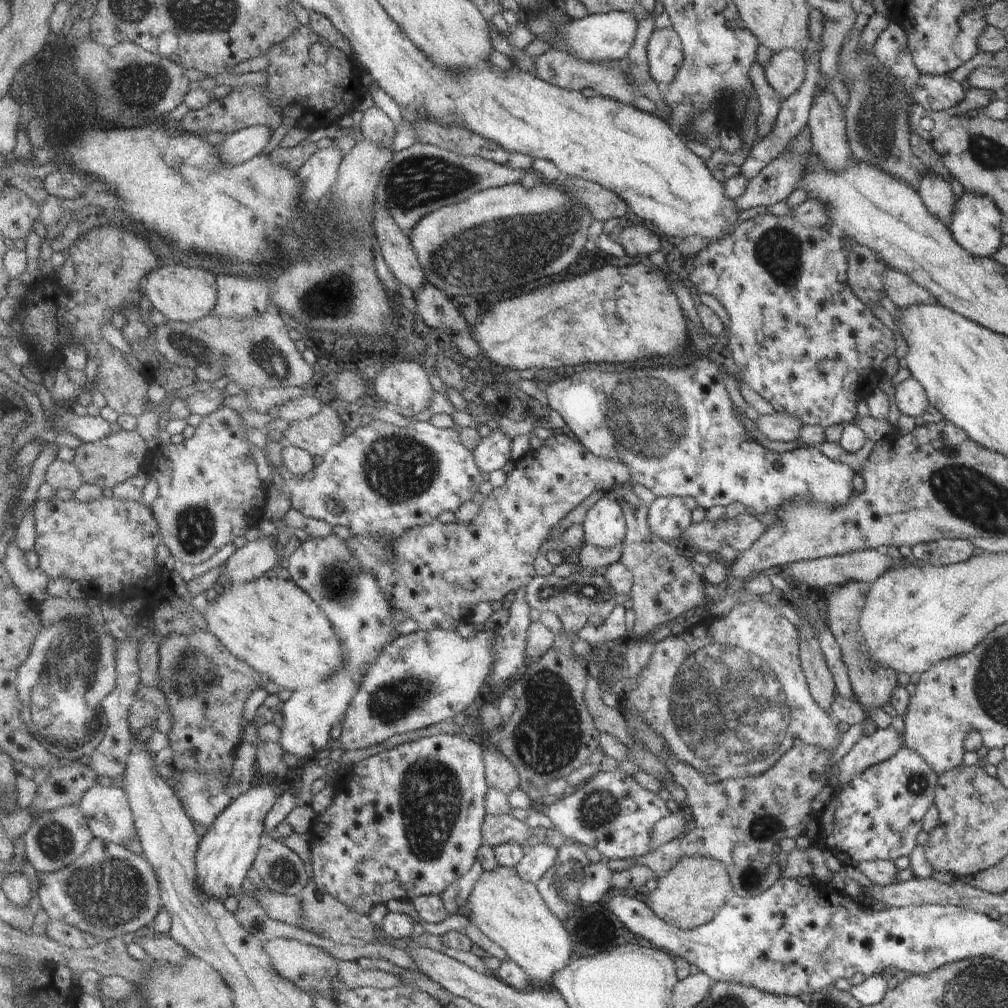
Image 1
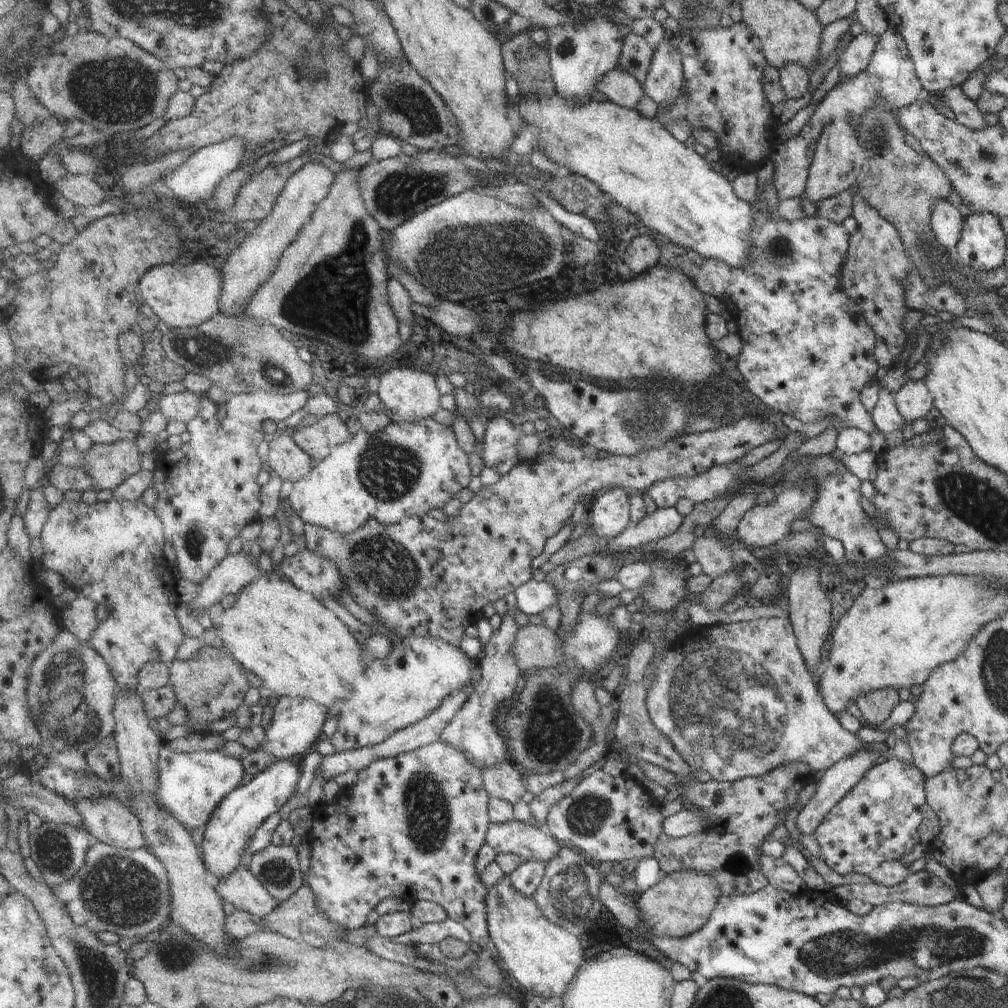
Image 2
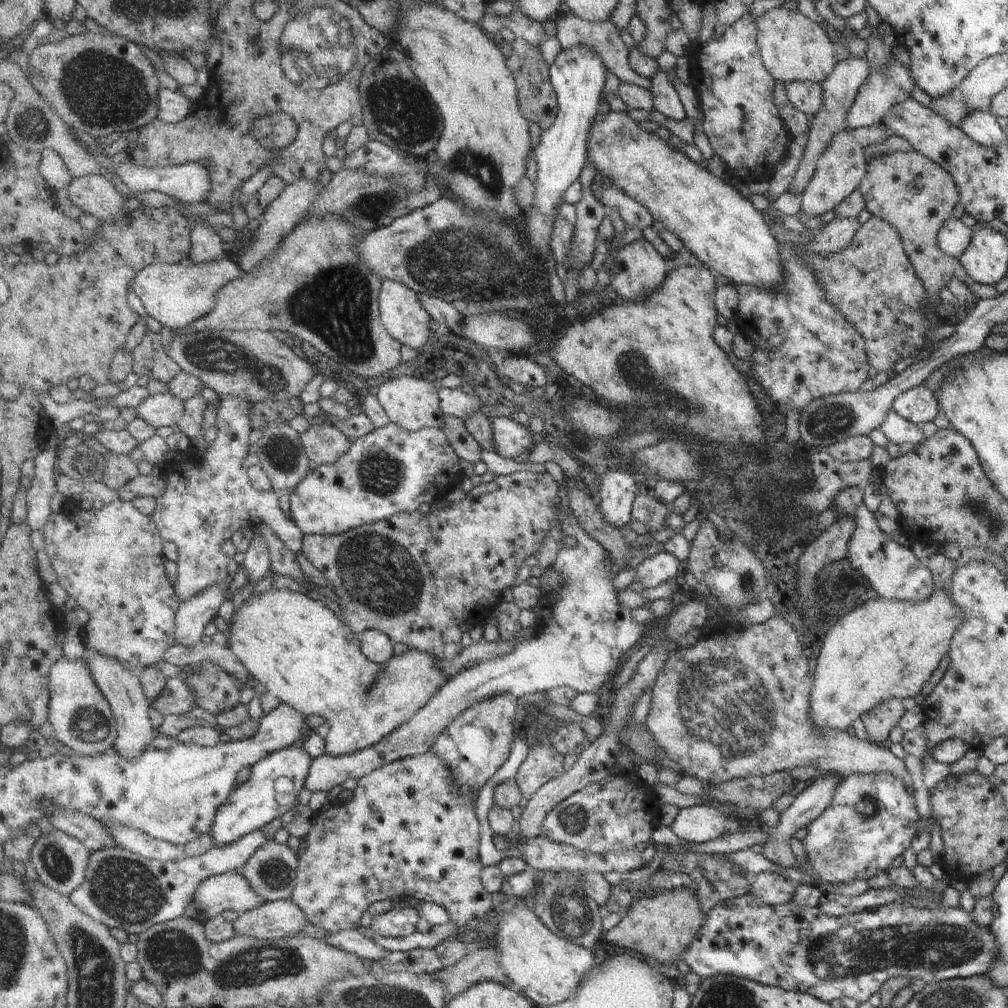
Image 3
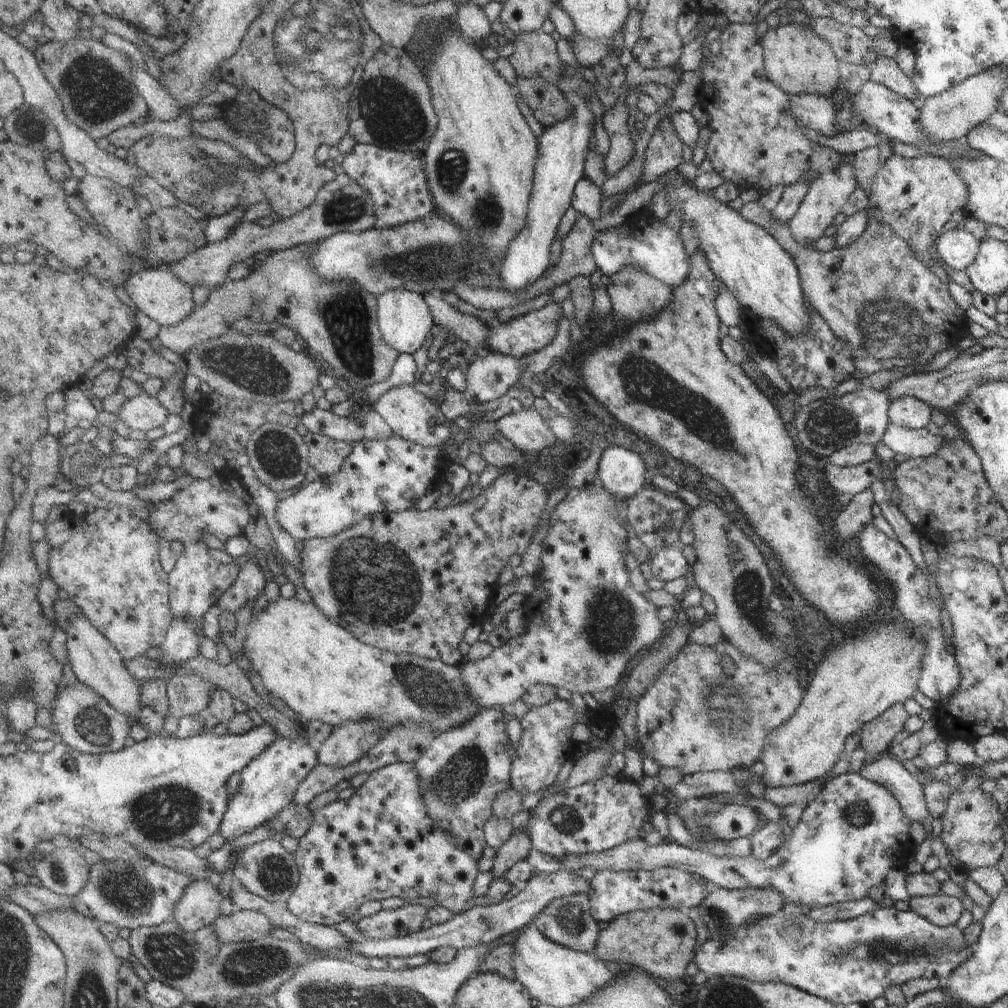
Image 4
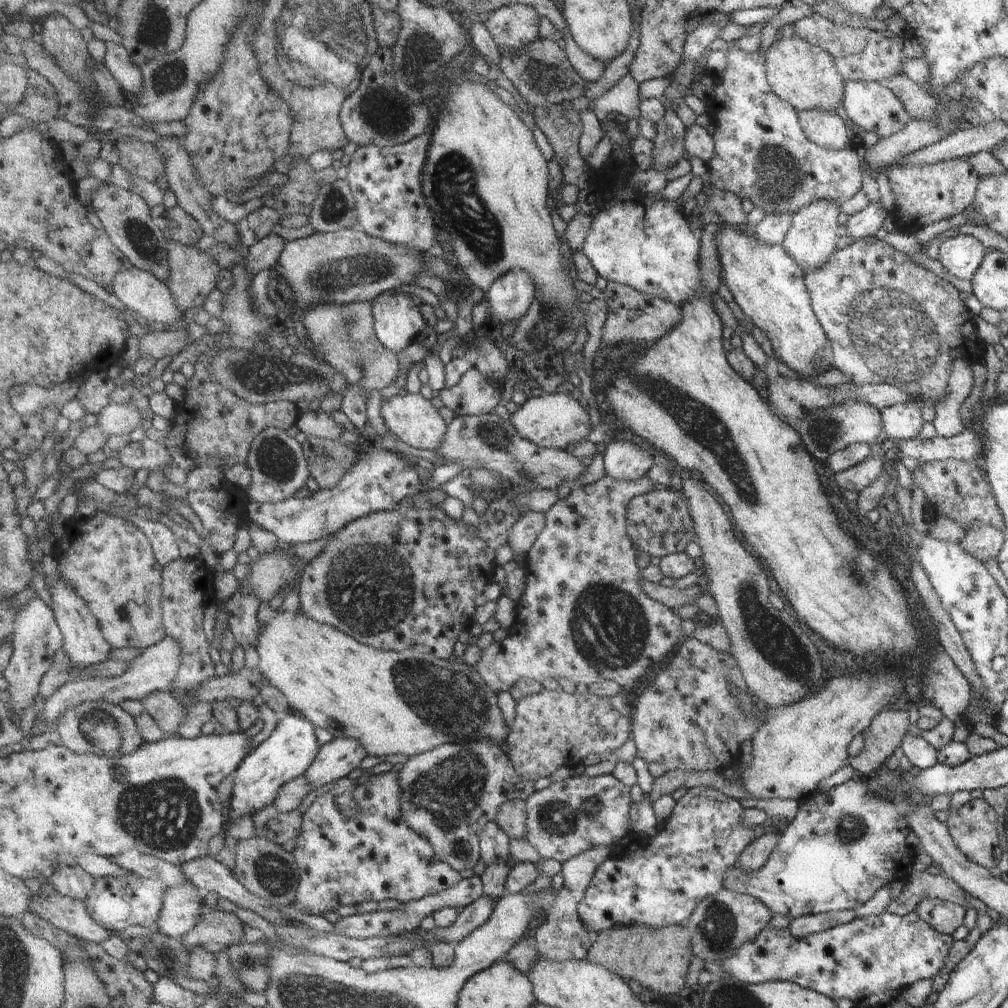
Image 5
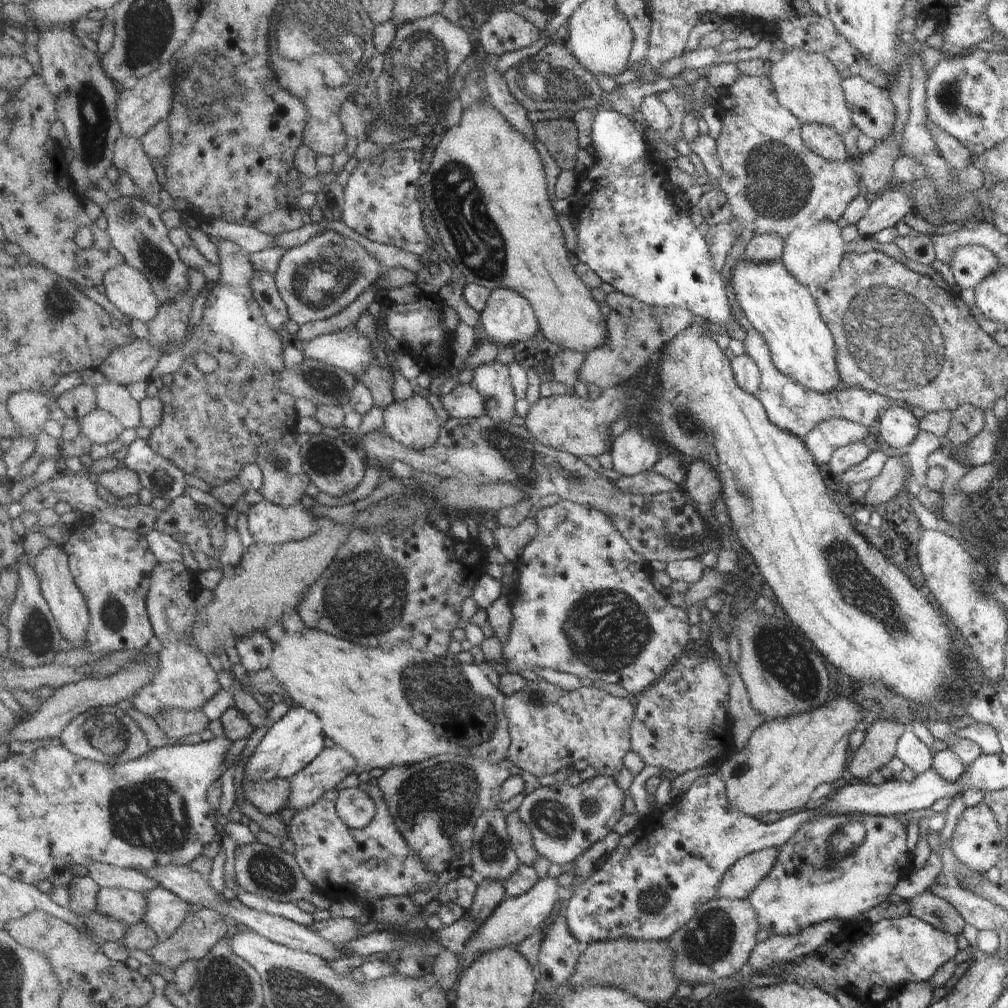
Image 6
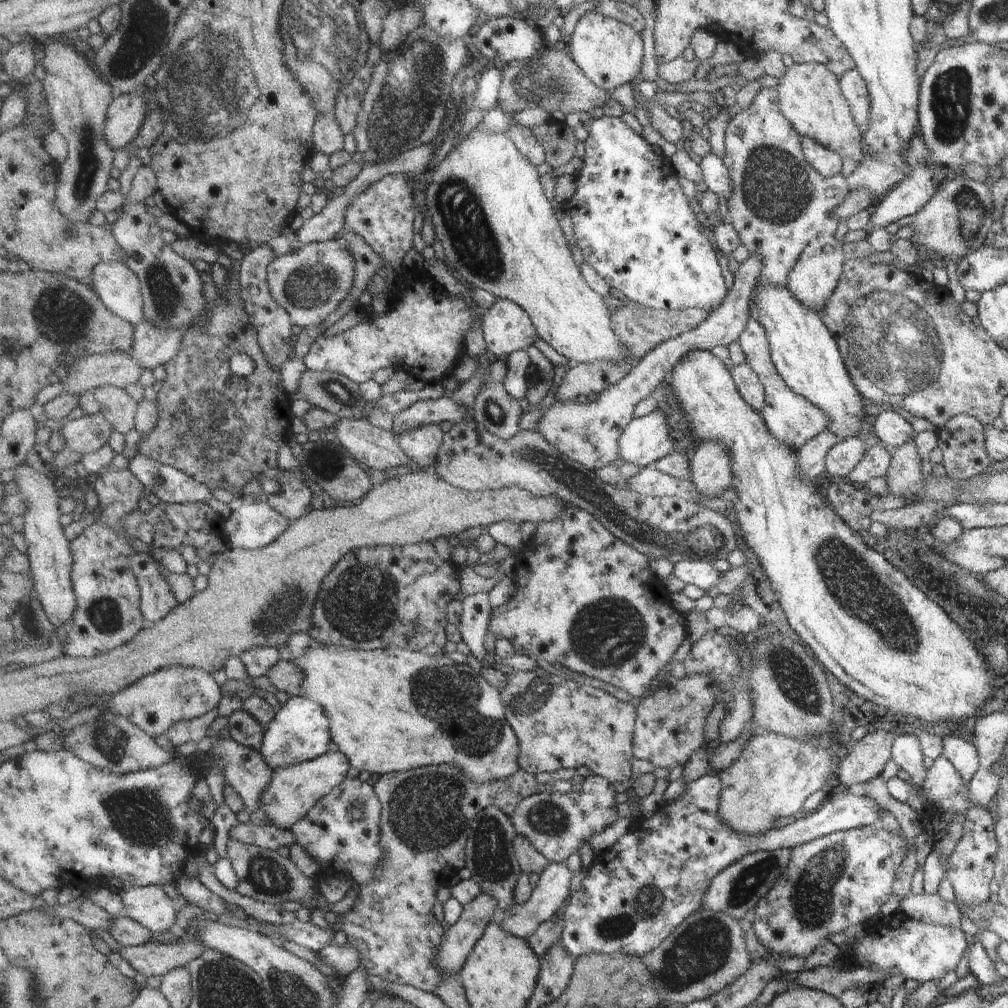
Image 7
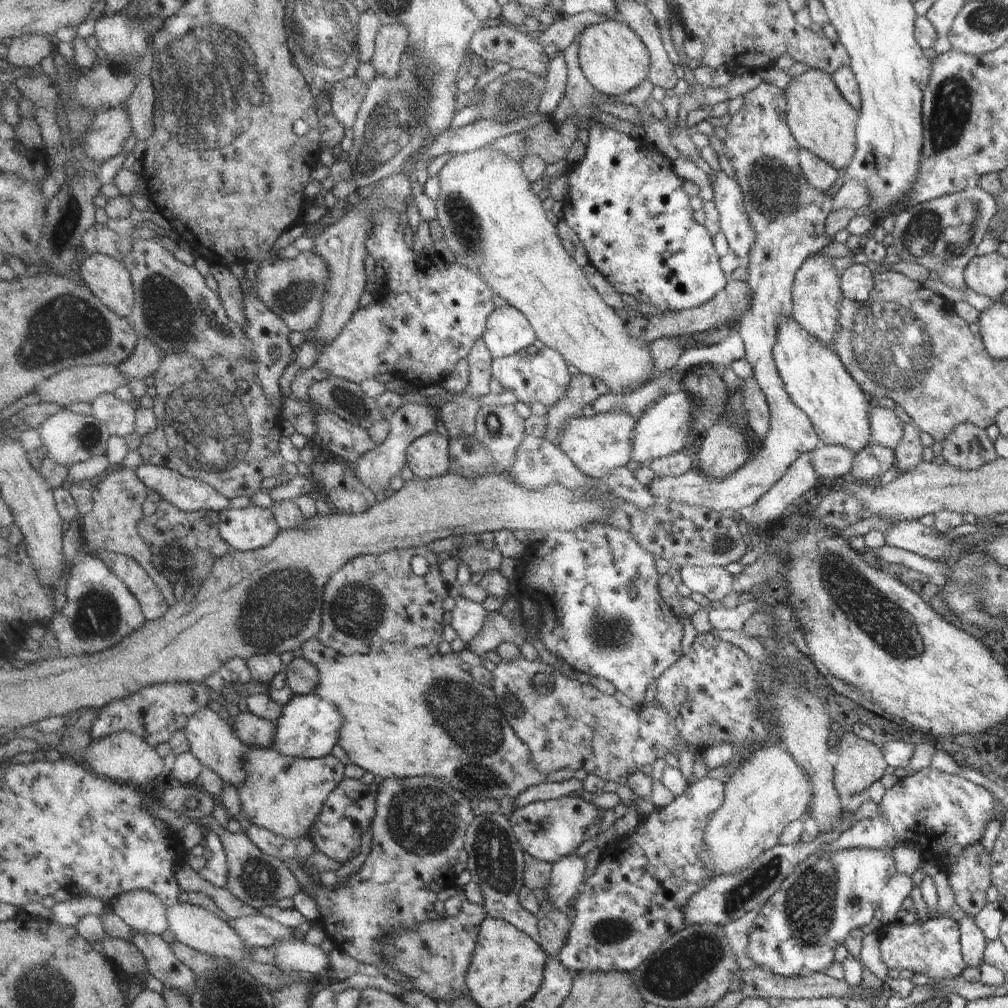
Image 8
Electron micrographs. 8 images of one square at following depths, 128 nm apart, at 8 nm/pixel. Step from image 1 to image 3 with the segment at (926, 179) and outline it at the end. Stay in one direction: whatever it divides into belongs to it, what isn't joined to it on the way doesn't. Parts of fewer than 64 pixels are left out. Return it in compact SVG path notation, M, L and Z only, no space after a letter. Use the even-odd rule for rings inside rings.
M948 218L938 232L937 246L946 256L958 260L964 250L968 250L973 232L974 229L968 228L960 219Z

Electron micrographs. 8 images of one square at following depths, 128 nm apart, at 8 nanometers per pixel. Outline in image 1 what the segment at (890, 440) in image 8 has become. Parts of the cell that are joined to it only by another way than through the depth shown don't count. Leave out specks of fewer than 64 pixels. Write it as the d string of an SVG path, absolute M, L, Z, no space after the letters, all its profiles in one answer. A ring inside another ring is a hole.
M913 377L908 378L902 384L896 385L895 388L894 400L902 415L912 418L924 415L929 406L929 401L927 393L918 380Z

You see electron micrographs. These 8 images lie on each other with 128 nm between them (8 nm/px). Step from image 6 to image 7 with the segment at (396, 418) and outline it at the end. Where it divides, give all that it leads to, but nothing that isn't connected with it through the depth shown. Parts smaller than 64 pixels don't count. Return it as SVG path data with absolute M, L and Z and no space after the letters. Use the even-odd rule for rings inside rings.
M430 423L402 431L399 434L401 447L424 468L438 463L439 452L446 433L439 424Z

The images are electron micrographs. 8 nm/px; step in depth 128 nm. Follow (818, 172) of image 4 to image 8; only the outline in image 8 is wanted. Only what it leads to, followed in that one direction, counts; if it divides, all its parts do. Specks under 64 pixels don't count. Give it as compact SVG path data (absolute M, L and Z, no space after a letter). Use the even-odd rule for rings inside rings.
M760 83L756 88L748 91L744 97L741 109L731 116L729 124L725 127L726 137L723 139L725 156L730 159L730 164L736 175L736 182L744 195L744 208L749 214L749 220L755 232L755 244L752 252L748 254L748 279L751 290L751 301L747 311L736 322L739 326L739 335L745 346L745 359L753 370L753 378L760 385L769 406L768 432L760 444L759 450L752 453L752 458L740 470L733 472L723 479L708 478L698 468L681 477L656 477L648 485L650 492L660 501L678 501L691 505L702 505L706 508L716 509L721 513L736 514L742 507L754 504L773 484L776 484L784 473L804 452L816 450L822 445L820 437L816 434L810 419L804 411L790 400L783 387L782 379L778 374L772 349L777 335L777 320L780 317L792 317L793 300L792 287L796 271L804 260L820 253L824 246L830 244L825 231L825 222L833 210L834 196L825 191L817 191L807 183L802 174L797 154L799 144L792 136L786 122L787 98L784 90L769 83Z

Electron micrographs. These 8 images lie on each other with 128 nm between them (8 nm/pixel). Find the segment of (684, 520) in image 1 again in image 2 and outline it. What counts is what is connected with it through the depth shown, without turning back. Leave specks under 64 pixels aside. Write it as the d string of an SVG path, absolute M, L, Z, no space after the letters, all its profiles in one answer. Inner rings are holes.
M678 508L657 509L640 523L632 524L624 535L609 540L609 552L628 552L632 548L640 548L648 542L658 541L676 534L682 524L684 516Z

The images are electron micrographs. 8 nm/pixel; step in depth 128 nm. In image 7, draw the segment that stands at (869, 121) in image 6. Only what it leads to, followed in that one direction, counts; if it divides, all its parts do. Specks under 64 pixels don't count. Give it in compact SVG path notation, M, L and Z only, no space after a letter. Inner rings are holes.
M856 69L845 72L839 78L839 85L850 107L856 126L863 133L868 128L871 102L865 80Z

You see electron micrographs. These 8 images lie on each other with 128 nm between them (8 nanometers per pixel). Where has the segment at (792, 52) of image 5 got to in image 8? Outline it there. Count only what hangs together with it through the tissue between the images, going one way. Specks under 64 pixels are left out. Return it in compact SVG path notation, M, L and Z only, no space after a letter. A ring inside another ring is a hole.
M808 69L806 72L792 77L784 92L787 98L785 119L792 136L799 146L829 162L837 170L845 169L851 163L856 152L855 126L859 113L844 100L838 87L831 79L831 75L820 69Z

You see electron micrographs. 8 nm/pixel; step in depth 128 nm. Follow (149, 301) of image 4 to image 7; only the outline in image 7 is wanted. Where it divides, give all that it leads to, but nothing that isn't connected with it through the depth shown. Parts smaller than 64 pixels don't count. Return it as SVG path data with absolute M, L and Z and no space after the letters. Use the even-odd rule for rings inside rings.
M100 263L91 284L106 306L118 316L135 326L146 320L143 285L138 273L128 263Z

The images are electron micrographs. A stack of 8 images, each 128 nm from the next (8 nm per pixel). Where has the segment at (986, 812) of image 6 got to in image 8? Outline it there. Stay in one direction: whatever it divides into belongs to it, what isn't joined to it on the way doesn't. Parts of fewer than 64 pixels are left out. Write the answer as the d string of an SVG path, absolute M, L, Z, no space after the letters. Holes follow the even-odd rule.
M981 840L968 845L955 858L955 866L947 869L950 886L952 887L955 903L962 908L966 915L975 917L986 902L986 891L991 886L991 854L982 846Z

